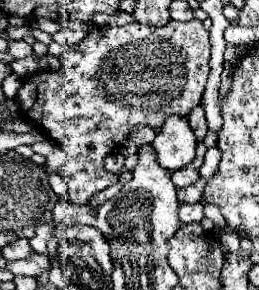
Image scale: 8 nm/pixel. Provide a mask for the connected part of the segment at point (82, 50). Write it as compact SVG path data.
M199 20L169 22L163 28L131 22L121 28L95 28L81 42L67 48L61 58L61 68L55 72L39 72L37 78L29 78L17 92L17 104L23 116L31 118L51 140L59 142L71 166L63 166L59 174L65 178L69 198L73 204L85 206L89 200L119 182L119 176L105 170L103 160L107 154L117 150L133 126L163 126L169 114L187 116L195 106L201 104L207 76L209 76L209 32Z

